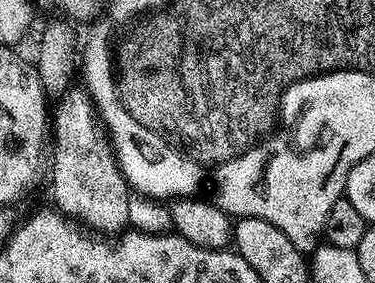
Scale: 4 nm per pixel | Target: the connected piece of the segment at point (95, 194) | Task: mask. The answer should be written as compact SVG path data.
M73 84L56 102L51 114L52 205L96 231L120 231L129 220L127 204L131 197L131 187L113 153L109 132L94 105L94 98L84 85Z

